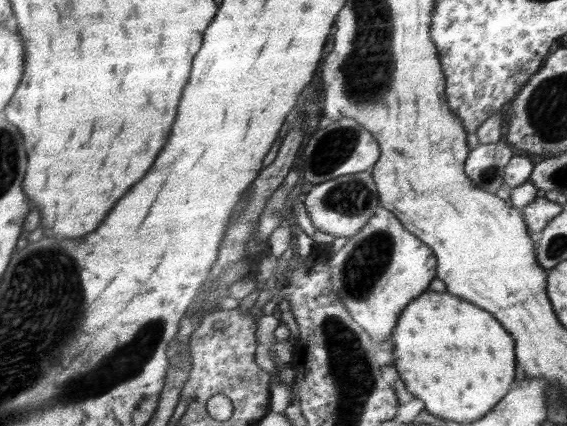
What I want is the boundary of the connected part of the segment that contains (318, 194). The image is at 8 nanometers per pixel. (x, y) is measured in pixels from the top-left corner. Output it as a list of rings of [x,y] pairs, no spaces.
[[[371,168],[315,184],[304,200],[307,214],[316,230],[321,230],[335,237],[345,236],[347,238],[358,234],[358,231],[376,213],[376,209],[381,206]]]

